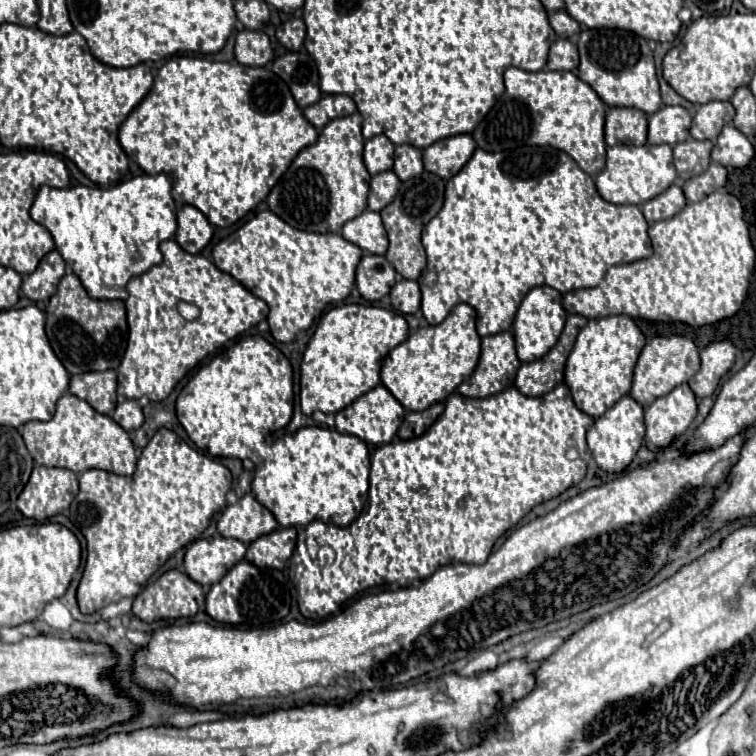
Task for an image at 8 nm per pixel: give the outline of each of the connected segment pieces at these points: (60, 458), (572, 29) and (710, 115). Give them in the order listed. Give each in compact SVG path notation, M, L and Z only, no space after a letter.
M70 392L58 400L52 420L24 424L22 438L38 466L68 468L76 474L100 468L120 476L132 476L136 470L136 450L126 430L122 430L122 426L118 426L110 416L96 412L88 402L76 400Z
M564 10L550 14L550 26L554 28L556 36L560 38L572 38L574 34L580 32L580 24L572 16L568 16Z
M708 102L702 104L692 118L690 134L696 140L716 140L722 126L730 124L734 116L734 106L730 102Z

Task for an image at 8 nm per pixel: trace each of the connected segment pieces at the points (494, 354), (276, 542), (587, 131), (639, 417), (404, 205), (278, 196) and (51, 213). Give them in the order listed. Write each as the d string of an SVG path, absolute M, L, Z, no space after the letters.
M500 332L482 338L482 354L476 370L458 386L458 392L468 398L486 398L514 386L520 360L514 350L514 336Z
M278 528L248 546L245 559L258 568L282 570L296 548L296 530Z
M508 68L504 72L506 94L496 102L490 114L476 126L472 138L482 150L512 150L516 144L552 146L570 154L578 166L596 176L604 170L604 102L598 94L572 72L526 72Z
M630 396L620 398L612 408L608 408L600 418L594 420L586 438L588 438L590 452L594 452L596 464L604 472L614 472L614 474L624 472L630 466L632 458L636 456L636 452L644 440L644 410L642 410L642 406Z
M424 172L412 180L402 182L396 198L380 212L384 228L388 232L390 238L390 248L386 252L386 260L394 266L394 270L408 280L418 280L418 276L422 274L424 266L426 266L426 252L424 246L420 242L420 234L422 228L438 214L438 210L442 208L444 202L444 180L436 174Z
M358 112L348 116L338 116L330 120L324 130L320 132L318 140L312 146L306 146L290 164L290 168L284 172L284 176L276 182L276 186L270 190L266 202L270 210L280 216L284 222L298 230L306 232L340 232L342 224L352 220L354 216L362 214L366 210L366 198L368 198L368 186L370 186L370 174L362 162L362 148L364 148L364 136L362 136L362 116Z
M166 174L136 176L132 180L120 182L112 188L50 188L42 186L32 204L30 216L34 222L42 224L54 238L56 250L62 254L66 266L82 280L86 292L96 300L126 300L126 284L130 278L144 274L152 266L162 264L162 254L158 250L160 242L168 240L176 232L176 206L170 194L172 186Z

